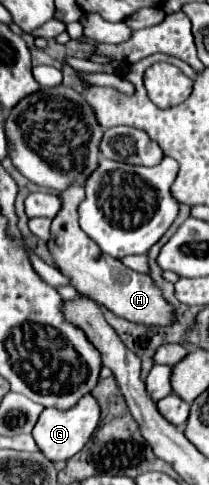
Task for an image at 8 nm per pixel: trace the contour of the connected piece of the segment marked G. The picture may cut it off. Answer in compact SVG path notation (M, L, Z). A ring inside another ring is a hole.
M84 395L72 409L60 411L60 409L44 409L36 427L34 427L34 439L40 447L40 451L50 459L50 461L68 461L74 457L84 445L90 441L92 433L96 431L100 421L100 407L94 395Z

